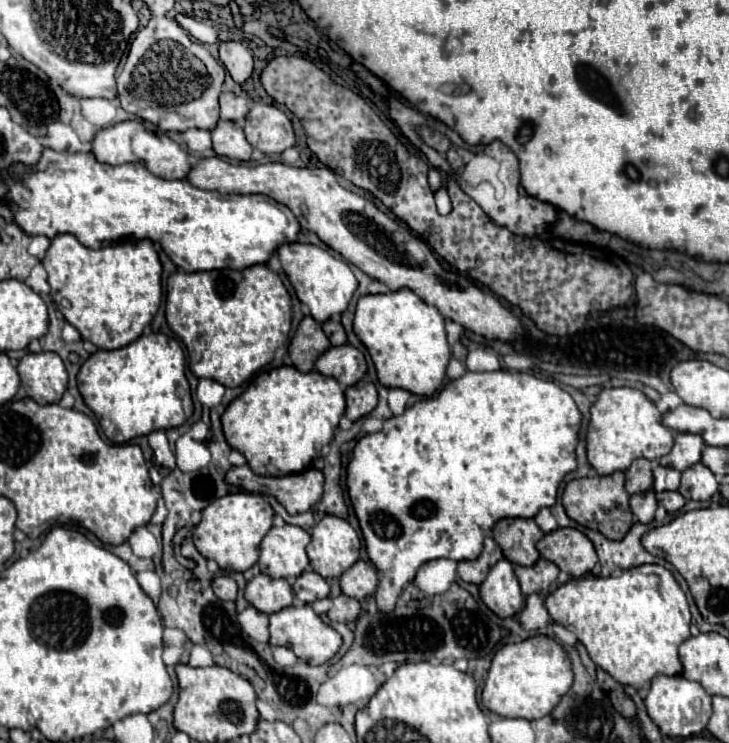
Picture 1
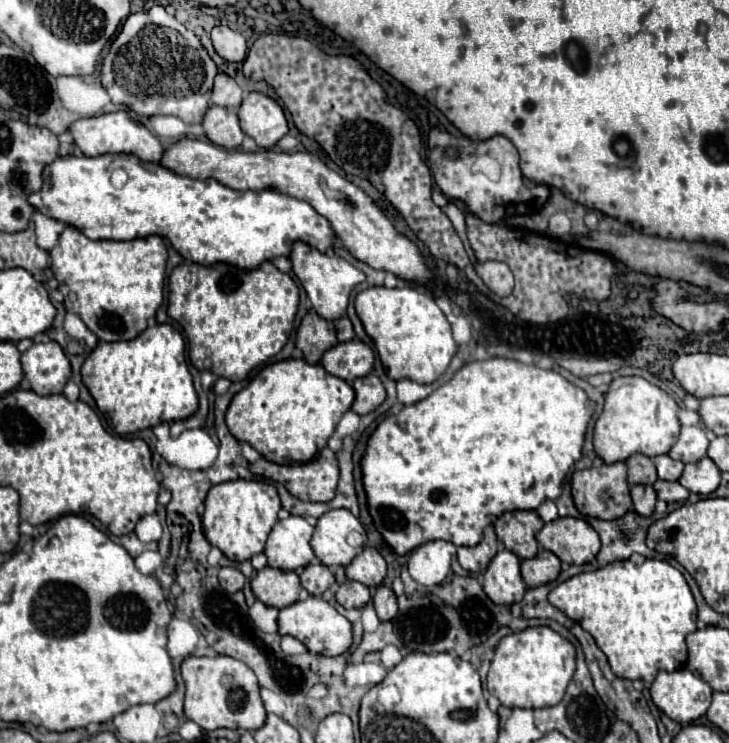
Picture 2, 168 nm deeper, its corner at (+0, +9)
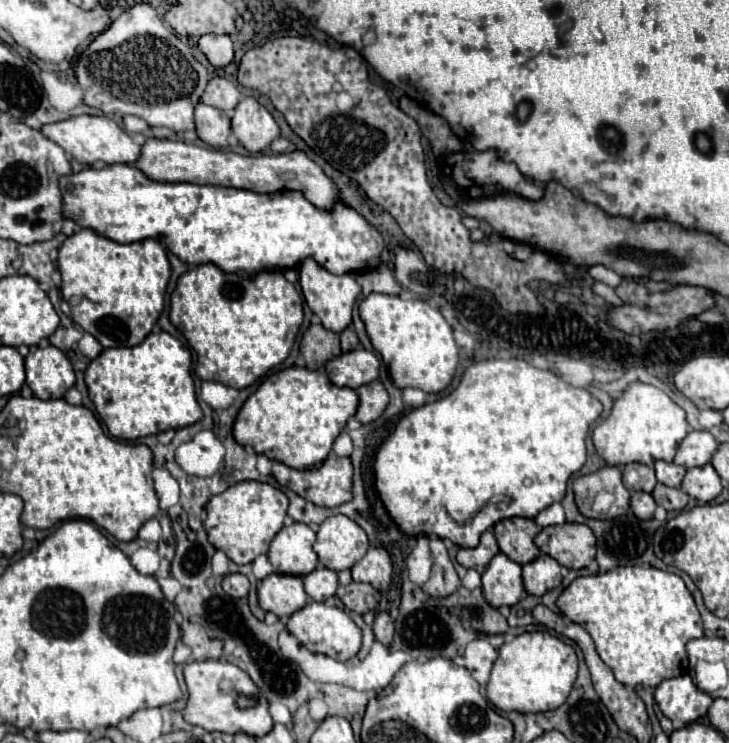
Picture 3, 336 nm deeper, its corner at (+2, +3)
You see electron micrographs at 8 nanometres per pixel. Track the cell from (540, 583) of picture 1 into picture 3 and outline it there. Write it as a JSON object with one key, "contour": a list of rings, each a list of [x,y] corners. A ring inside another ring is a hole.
{"contour":[[[540,554],[536,560],[524,564],[522,580],[524,580],[526,592],[532,596],[544,596],[546,592],[550,592],[552,588],[556,588],[562,582],[560,570],[562,570],[562,566],[546,554]]]}

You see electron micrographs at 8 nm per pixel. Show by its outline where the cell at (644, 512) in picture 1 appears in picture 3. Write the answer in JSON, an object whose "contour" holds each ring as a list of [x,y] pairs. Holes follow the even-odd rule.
{"contour":[[[632,492],[630,506],[632,506],[632,512],[636,514],[636,518],[640,518],[640,520],[650,520],[656,510],[656,502],[654,502],[652,494],[648,494],[648,492]]]}

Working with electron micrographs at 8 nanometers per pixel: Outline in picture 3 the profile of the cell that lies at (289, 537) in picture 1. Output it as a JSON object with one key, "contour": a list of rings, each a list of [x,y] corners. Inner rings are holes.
{"contour":[[[294,522],[284,526],[270,544],[268,558],[272,562],[274,572],[306,576],[318,566],[318,556],[314,552],[316,532],[310,530],[308,524]]]}

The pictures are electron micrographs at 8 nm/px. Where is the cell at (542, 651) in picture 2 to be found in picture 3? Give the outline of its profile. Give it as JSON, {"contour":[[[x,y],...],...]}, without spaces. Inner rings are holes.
{"contour":[[[526,632],[512,642],[502,644],[498,660],[494,662],[486,696],[488,700],[506,712],[546,712],[556,710],[568,698],[578,674],[578,658],[572,646],[550,636],[548,632]]]}

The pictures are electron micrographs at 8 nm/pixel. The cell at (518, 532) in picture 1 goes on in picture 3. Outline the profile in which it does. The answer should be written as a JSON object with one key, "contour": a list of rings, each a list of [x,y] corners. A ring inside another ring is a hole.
{"contour":[[[508,518],[494,526],[500,550],[518,564],[528,564],[540,554],[538,546],[534,544],[534,536],[538,532],[540,528],[528,518]]]}

